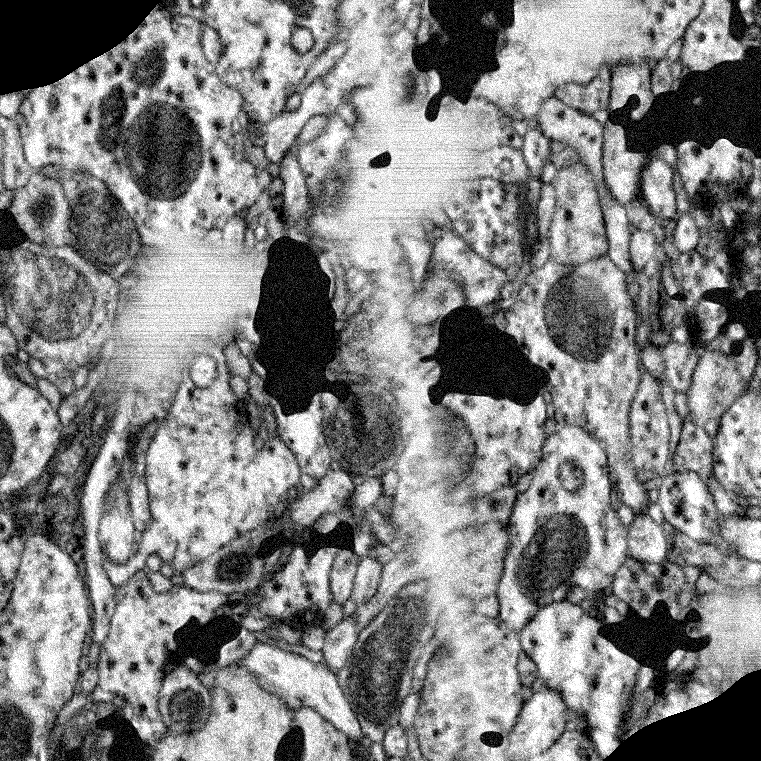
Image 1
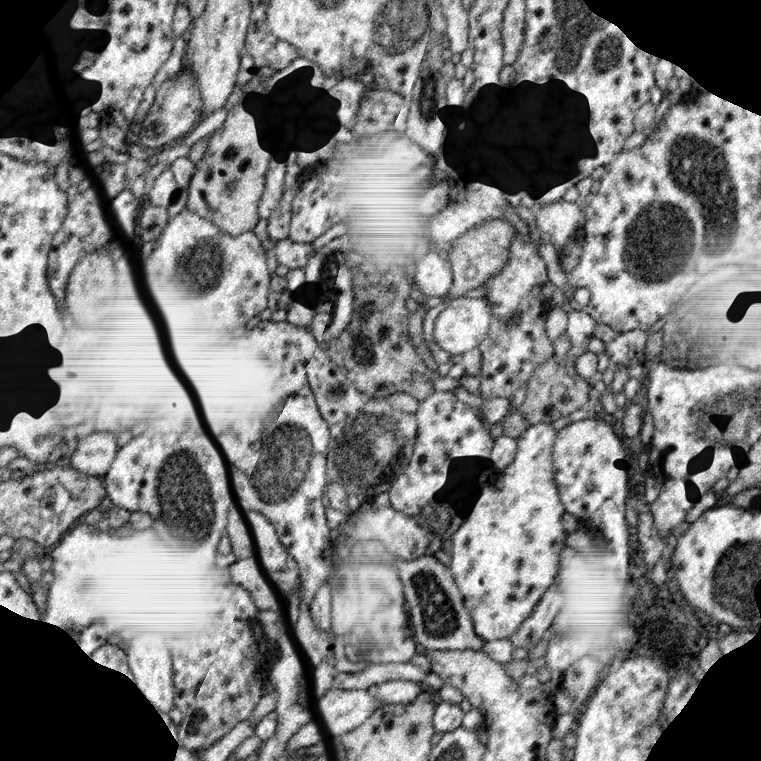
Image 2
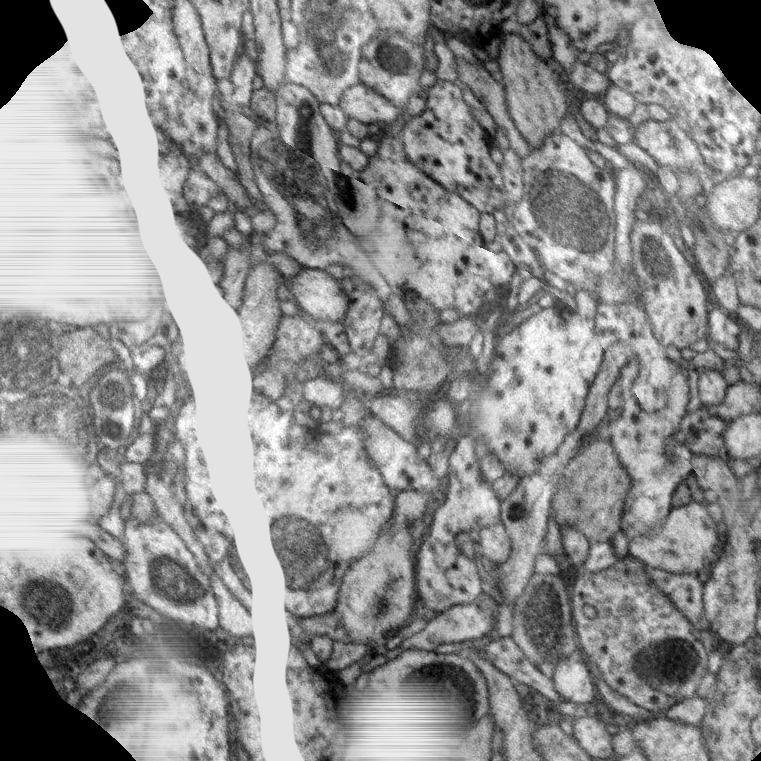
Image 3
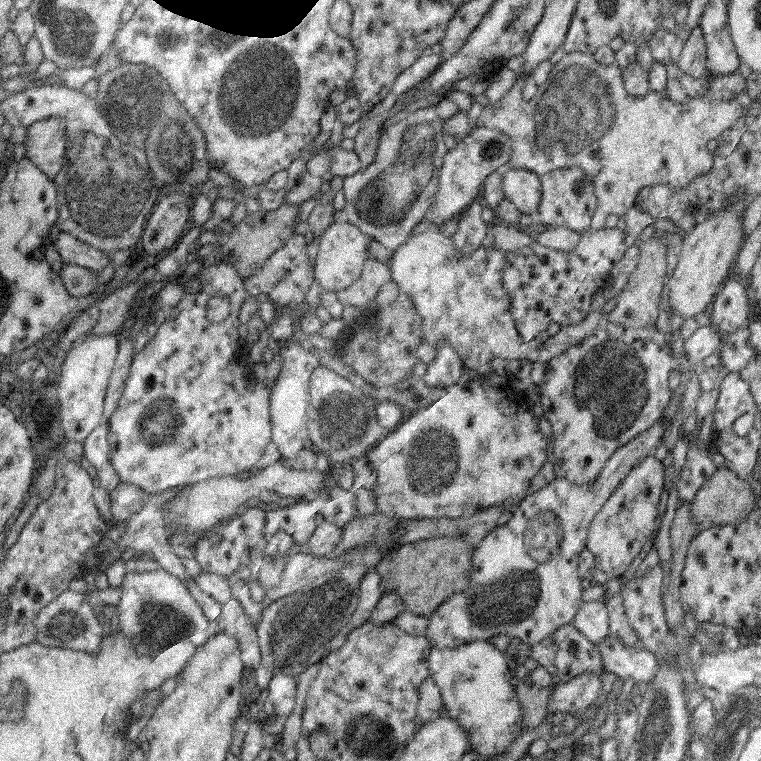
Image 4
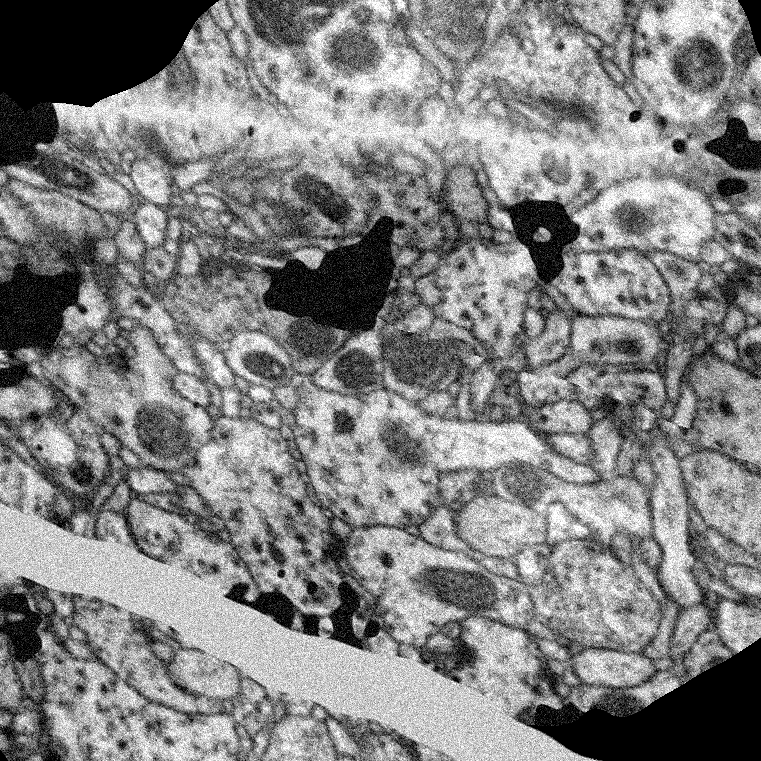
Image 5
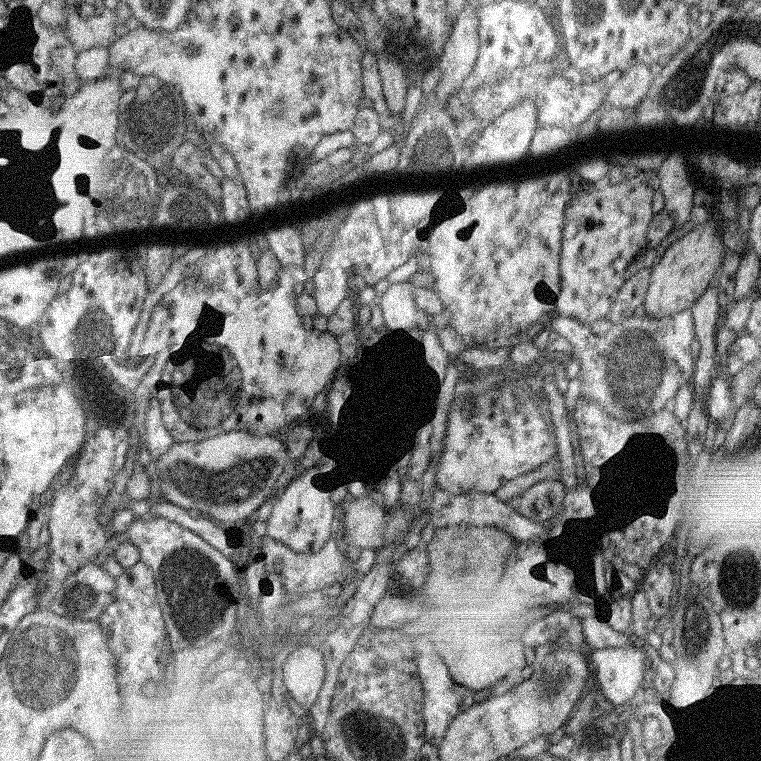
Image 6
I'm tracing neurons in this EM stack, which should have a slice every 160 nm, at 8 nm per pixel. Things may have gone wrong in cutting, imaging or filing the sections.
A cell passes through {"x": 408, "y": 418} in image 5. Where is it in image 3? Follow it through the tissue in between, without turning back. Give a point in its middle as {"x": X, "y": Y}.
{"x": 538, "y": 384}

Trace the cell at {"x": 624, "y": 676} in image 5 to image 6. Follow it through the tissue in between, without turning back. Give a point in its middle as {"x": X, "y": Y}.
{"x": 489, "y": 731}

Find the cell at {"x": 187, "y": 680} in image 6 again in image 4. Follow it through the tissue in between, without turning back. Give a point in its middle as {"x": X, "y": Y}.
{"x": 39, "y": 710}

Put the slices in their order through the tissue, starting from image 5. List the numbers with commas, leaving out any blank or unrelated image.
5, 2, 1, 4, 3, 6

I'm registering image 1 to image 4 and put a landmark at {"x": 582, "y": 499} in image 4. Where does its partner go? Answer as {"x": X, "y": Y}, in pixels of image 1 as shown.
{"x": 602, "y": 424}

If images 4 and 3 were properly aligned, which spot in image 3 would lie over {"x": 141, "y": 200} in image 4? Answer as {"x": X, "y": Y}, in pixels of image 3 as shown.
{"x": 78, "y": 425}

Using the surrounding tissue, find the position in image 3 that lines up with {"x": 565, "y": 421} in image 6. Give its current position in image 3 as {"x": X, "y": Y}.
{"x": 568, "y": 282}

